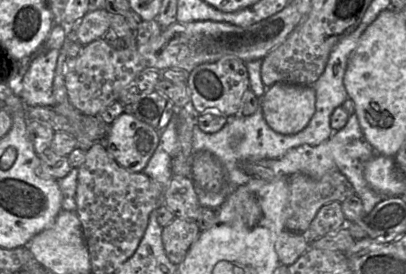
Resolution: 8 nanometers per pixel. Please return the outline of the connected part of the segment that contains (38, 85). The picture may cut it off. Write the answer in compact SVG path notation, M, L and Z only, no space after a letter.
M43 49L32 58L25 74L16 77L17 94L27 107L56 104L52 85L59 50Z

